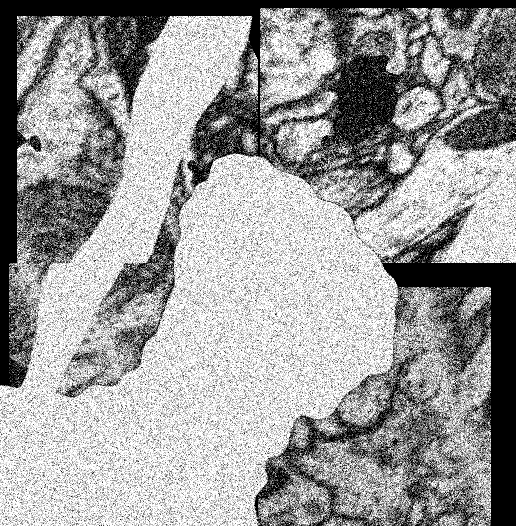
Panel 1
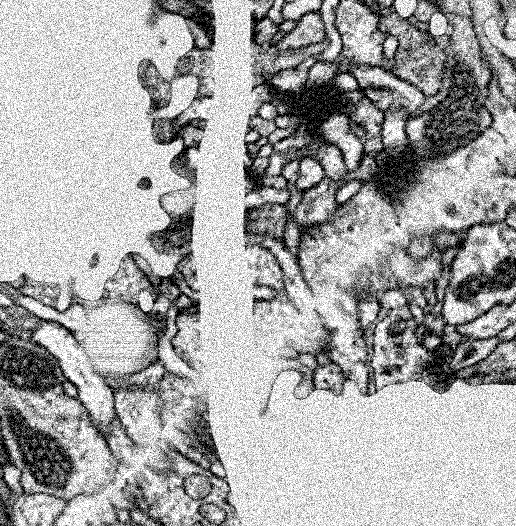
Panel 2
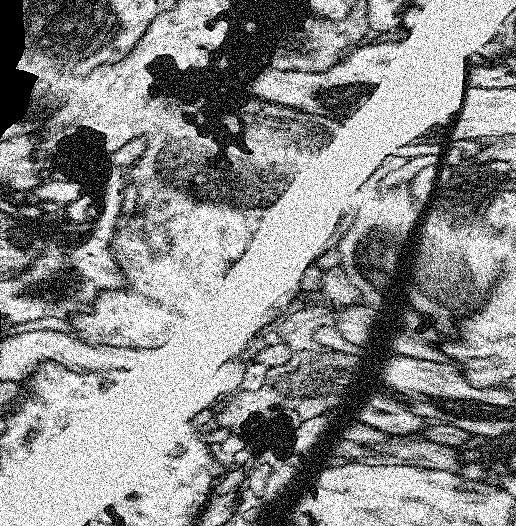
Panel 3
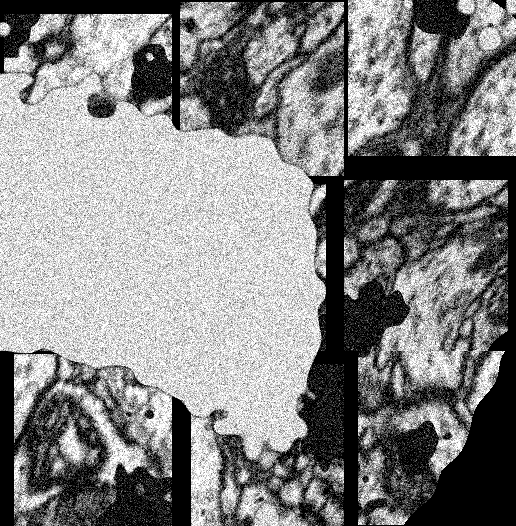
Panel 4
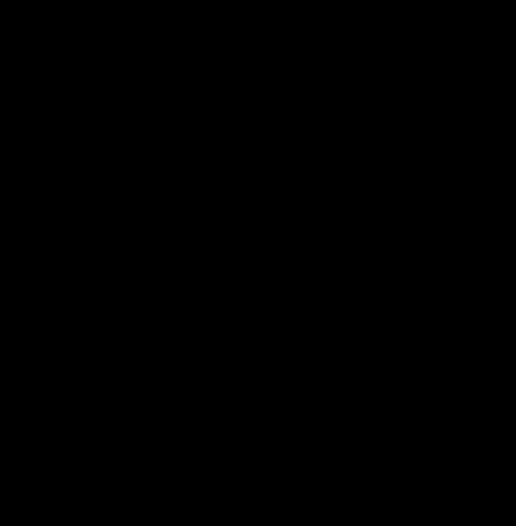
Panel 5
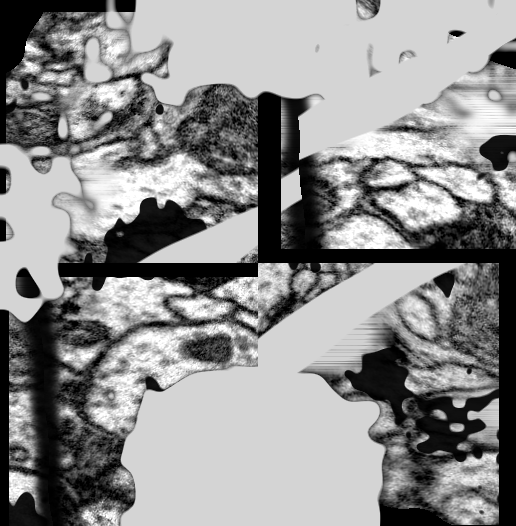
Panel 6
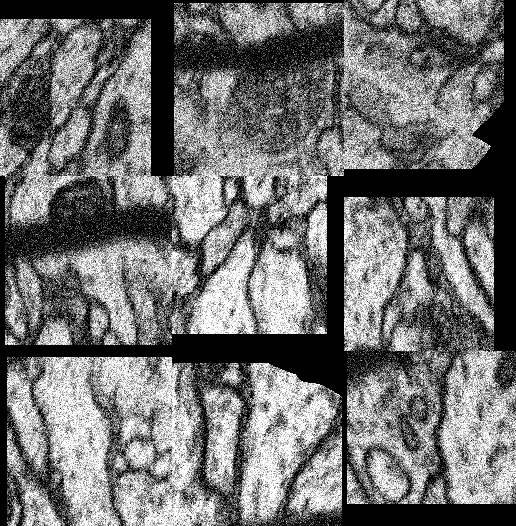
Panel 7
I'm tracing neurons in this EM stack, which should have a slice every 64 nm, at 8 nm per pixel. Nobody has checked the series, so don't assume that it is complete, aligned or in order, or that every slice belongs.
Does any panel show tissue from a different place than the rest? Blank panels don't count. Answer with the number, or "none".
2

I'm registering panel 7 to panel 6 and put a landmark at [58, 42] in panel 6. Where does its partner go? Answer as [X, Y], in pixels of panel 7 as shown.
[351, 338]

